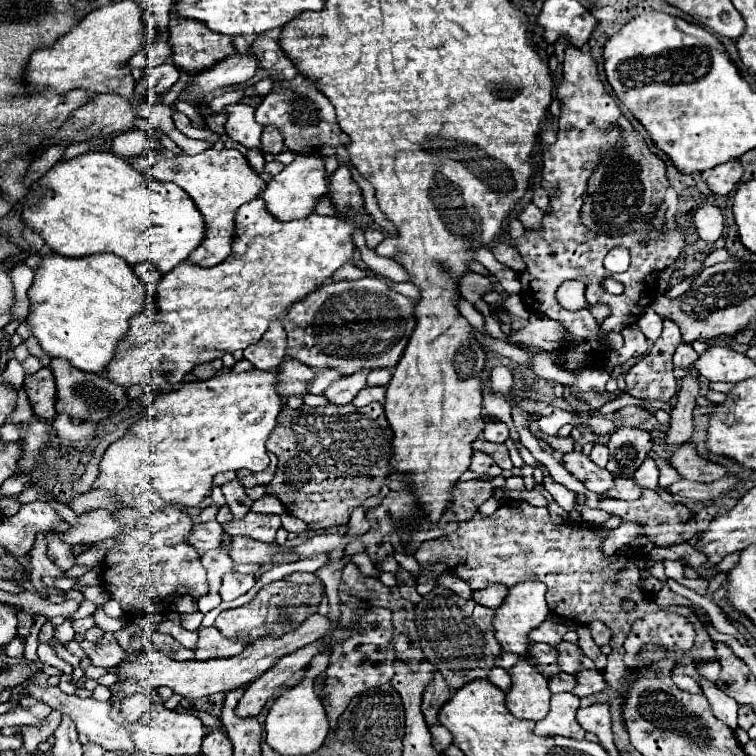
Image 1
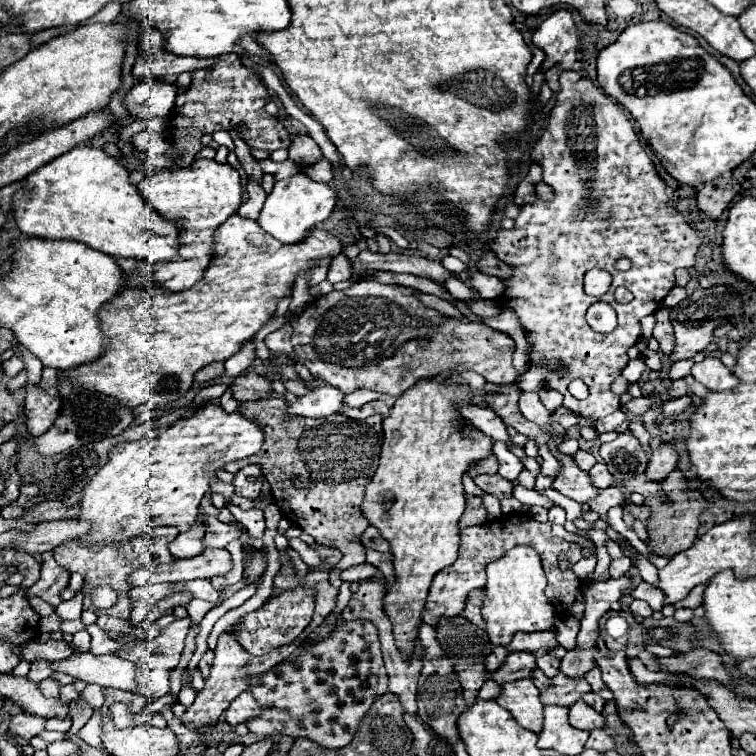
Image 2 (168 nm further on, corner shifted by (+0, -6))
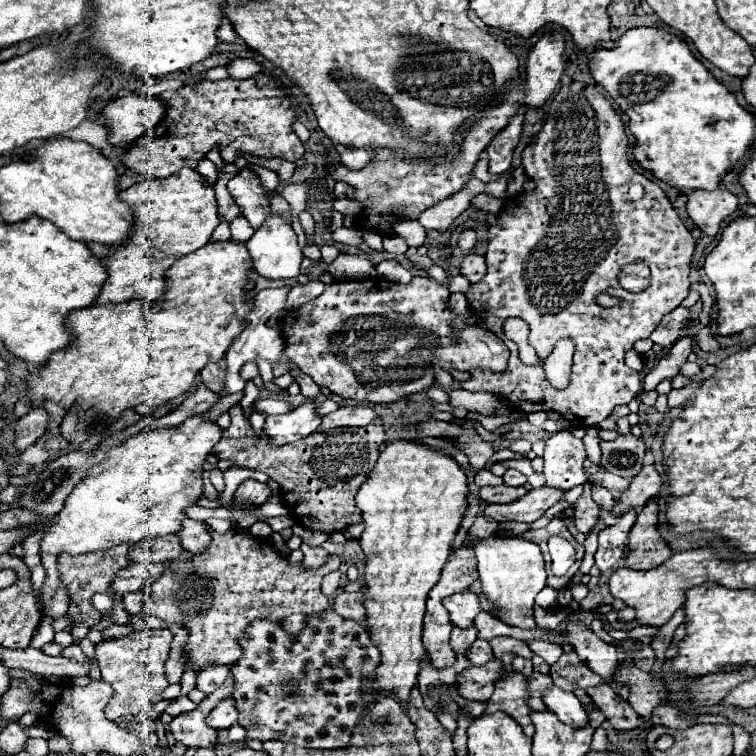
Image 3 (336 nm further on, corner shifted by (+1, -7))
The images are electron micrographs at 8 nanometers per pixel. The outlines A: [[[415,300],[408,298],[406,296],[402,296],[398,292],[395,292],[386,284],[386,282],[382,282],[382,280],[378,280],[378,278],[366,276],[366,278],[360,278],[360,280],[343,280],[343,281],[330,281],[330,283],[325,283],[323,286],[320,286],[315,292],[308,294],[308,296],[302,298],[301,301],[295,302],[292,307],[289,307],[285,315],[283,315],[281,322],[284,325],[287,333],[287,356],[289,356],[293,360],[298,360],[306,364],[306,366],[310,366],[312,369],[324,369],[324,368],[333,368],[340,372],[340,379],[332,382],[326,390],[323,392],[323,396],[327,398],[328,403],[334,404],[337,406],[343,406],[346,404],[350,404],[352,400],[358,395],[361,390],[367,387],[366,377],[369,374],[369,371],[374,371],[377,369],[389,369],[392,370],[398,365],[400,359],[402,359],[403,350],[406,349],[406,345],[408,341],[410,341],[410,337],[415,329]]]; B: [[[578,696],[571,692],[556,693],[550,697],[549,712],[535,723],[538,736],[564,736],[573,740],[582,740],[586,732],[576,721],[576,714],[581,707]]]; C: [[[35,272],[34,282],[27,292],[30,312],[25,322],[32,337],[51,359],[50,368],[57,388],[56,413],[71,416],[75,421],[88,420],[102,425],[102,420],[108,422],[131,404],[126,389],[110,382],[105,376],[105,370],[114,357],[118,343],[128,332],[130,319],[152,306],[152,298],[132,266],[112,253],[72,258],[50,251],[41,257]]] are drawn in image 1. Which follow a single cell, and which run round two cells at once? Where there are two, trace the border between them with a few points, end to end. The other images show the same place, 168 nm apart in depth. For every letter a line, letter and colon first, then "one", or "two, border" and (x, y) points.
A: two, border (369, 370), (362, 369), (348, 376), (341, 377)
B: one
C: two, border (51, 359), (65, 358), (77, 369), (104, 376)

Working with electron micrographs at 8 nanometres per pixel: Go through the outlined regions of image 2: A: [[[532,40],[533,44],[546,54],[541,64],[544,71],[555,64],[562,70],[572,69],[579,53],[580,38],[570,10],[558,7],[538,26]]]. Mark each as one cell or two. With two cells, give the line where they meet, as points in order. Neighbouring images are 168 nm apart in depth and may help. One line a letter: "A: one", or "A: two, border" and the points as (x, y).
A: one

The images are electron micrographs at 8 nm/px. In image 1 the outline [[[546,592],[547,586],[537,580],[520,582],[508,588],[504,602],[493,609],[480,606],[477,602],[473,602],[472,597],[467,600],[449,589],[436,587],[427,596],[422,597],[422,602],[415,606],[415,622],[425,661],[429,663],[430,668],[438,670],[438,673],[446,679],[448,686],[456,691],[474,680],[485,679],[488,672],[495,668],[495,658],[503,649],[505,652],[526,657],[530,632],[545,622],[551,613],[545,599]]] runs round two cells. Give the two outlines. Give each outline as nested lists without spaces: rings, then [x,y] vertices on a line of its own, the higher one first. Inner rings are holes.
[[[537,580],[520,582],[508,588],[504,602],[498,608],[495,608],[493,617],[494,637],[505,652],[526,657],[529,649],[530,632],[540,626],[542,622],[545,622],[551,613],[545,599],[546,592],[547,586]]]
[[[440,587],[430,591],[421,601],[415,606],[415,622],[425,661],[430,668],[438,670],[454,691],[474,680],[485,679],[495,668],[495,658],[503,650],[494,637],[495,609],[480,606],[473,602],[472,597],[467,600]]]

